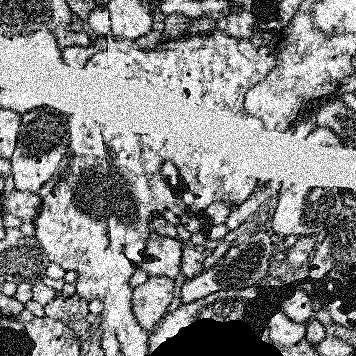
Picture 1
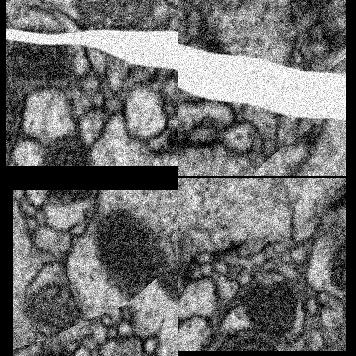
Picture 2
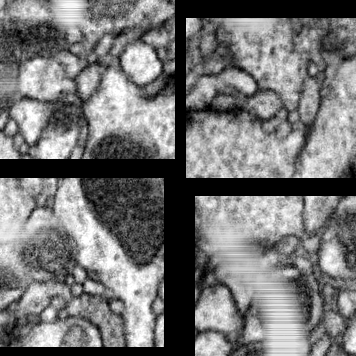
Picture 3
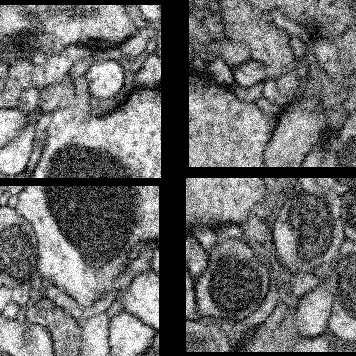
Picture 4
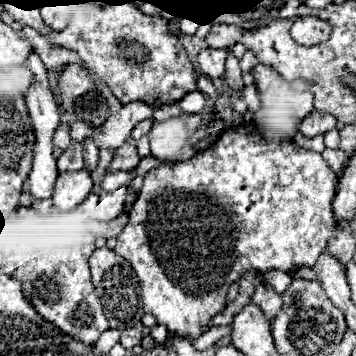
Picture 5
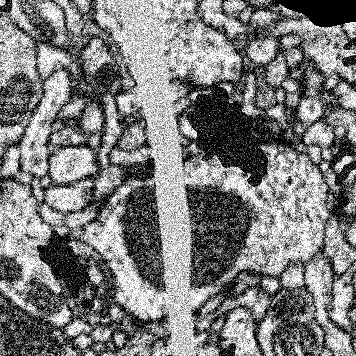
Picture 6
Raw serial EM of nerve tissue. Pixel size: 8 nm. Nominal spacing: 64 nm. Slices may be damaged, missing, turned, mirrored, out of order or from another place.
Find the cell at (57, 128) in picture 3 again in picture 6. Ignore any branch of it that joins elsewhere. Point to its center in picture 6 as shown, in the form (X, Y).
(73, 197)

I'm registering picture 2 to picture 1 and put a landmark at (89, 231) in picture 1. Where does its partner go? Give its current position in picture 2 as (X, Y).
(116, 287)

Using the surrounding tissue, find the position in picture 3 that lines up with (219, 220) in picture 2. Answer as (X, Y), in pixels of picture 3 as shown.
(230, 213)

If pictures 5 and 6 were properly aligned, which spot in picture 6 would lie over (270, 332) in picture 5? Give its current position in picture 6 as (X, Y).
(254, 337)

